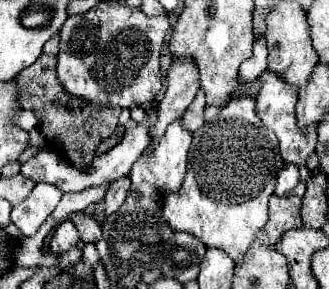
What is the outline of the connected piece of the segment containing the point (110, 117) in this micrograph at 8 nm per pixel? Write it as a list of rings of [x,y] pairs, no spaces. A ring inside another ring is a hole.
[[[41,54],[41,58],[37,58],[37,62],[33,66],[29,66],[29,70],[23,70],[19,74],[17,88],[19,88],[19,104],[25,110],[35,112],[39,126],[39,132],[59,150],[63,150],[67,154],[67,158],[81,170],[89,170],[97,152],[97,146],[101,144],[101,140],[105,140],[107,136],[113,134],[113,130],[117,128],[117,116],[121,112],[121,108],[103,108],[97,104],[89,104],[83,98],[65,94],[65,88],[61,86],[59,78],[57,78],[57,56],[55,54]]]

